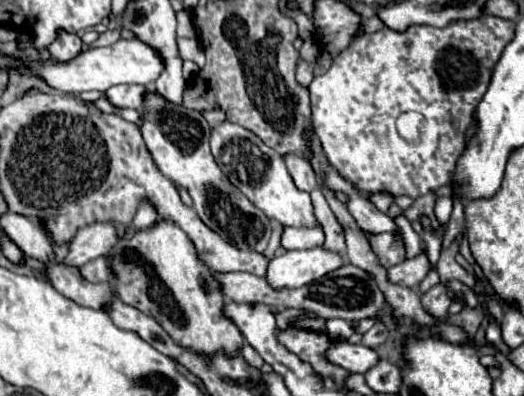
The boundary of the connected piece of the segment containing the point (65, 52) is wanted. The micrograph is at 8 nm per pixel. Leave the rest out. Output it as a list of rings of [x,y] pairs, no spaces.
[[[59,33],[59,41],[55,41],[55,45],[51,45],[49,53],[53,55],[53,59],[57,59],[61,63],[69,63],[81,53],[81,47],[83,47],[83,43],[77,35]]]

